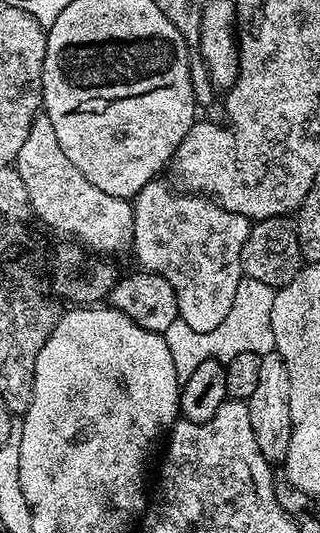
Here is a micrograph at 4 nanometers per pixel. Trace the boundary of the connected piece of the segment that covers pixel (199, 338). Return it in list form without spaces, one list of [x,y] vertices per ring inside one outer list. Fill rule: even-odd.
[[[245,277],[236,286],[236,298],[232,302],[232,310],[228,310],[228,318],[216,326],[216,330],[197,332],[179,318],[168,326],[164,333],[168,354],[172,354],[172,362],[176,368],[179,381],[189,378],[189,375],[199,366],[200,362],[214,359],[221,362],[236,358],[236,354],[255,352],[257,356],[264,356],[275,351],[274,335],[272,334],[272,302],[275,289],[255,278]]]

